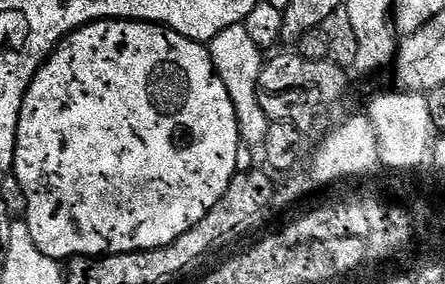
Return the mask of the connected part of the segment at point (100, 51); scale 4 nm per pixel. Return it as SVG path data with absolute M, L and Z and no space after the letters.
M91 21L89 25L68 34L35 70L34 79L28 82L24 91L19 111L20 123L56 121L56 129L80 129L80 173L84 173L84 177L80 177L80 213L84 213L84 217L80 217L80 259L99 259L114 253L138 253L141 249L158 249L174 243L183 233L198 224L222 198L238 173L238 133L233 122L224 118L213 85L213 78L199 77L193 69L182 67L169 34L163 28L149 25L146 21Z

